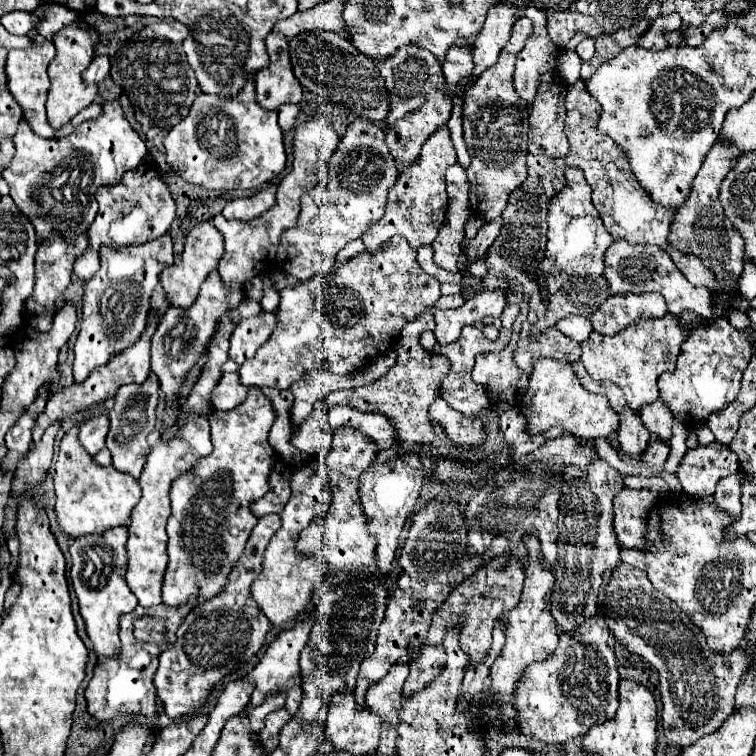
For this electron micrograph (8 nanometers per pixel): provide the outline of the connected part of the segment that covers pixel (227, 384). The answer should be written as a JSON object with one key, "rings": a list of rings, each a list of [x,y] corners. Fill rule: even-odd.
{"rings":[[[238,372],[232,374],[222,374],[220,382],[212,390],[212,404],[216,410],[230,410],[236,408],[248,394],[248,388],[240,384]]]}

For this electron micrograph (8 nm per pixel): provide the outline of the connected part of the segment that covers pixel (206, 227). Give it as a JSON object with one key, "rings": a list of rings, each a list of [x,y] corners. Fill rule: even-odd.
{"rings":[[[210,220],[200,222],[196,228],[192,228],[190,234],[186,236],[186,246],[184,246],[182,258],[176,264],[166,266],[160,274],[160,280],[162,280],[164,290],[166,290],[166,302],[170,306],[180,306],[180,308],[192,306],[196,296],[198,296],[200,284],[218,266],[218,260],[222,258],[222,252],[224,252],[222,234],[214,228],[214,224]]]}

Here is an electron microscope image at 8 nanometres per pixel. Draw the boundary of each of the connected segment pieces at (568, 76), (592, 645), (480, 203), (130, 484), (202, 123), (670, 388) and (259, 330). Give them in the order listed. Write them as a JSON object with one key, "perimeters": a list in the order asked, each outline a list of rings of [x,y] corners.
{"perimeters":[[[[566,50],[558,55],[558,70],[566,84],[574,84],[580,78],[580,64],[582,60],[574,50]]],[[[598,608],[594,620],[580,624],[572,632],[560,634],[558,648],[544,660],[526,666],[522,680],[514,690],[514,710],[518,712],[518,726],[522,732],[528,732],[542,740],[544,744],[564,744],[574,736],[582,736],[590,730],[590,726],[610,720],[618,708],[618,666],[614,658],[614,634],[606,626],[602,612]]],[[[522,16],[512,26],[512,38],[502,48],[498,62],[482,72],[472,88],[464,94],[464,140],[472,156],[466,168],[470,182],[470,204],[472,210],[486,220],[494,220],[506,208],[508,196],[526,180],[526,144],[528,144],[528,116],[530,106],[516,94],[512,84],[514,60],[524,42],[532,36],[530,18]]],[[[80,422],[62,438],[54,468],[56,514],[60,528],[72,536],[106,532],[106,528],[122,526],[130,518],[132,508],[140,500],[140,484],[134,476],[118,472],[114,466],[98,466],[78,440]]],[[[246,74],[246,84],[236,96],[218,96],[218,94],[200,94],[186,118],[182,118],[164,138],[166,160],[178,176],[186,182],[210,188],[210,190],[248,190],[266,184],[286,166],[286,152],[282,144],[282,130],[278,126],[278,112],[266,110],[256,102],[256,84],[254,76]]],[[[720,318],[710,328],[696,328],[681,346],[676,370],[660,376],[660,398],[670,404],[674,418],[682,420],[688,428],[696,428],[700,422],[706,422],[710,412],[726,408],[726,404],[738,396],[742,372],[746,370],[750,356],[752,346],[748,346],[748,338],[732,328],[726,318]]],[[[260,312],[242,320],[230,338],[230,358],[240,366],[250,360],[256,350],[270,338],[270,330],[276,328],[274,312]]]]}

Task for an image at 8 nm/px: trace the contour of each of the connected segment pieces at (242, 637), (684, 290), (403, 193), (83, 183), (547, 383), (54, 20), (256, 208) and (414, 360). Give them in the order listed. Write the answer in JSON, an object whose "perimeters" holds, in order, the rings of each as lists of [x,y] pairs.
{"perimeters":[[[[270,514],[262,516],[254,526],[244,556],[236,562],[232,572],[228,574],[228,582],[222,592],[204,604],[196,604],[192,612],[188,612],[176,632],[176,642],[170,644],[160,654],[160,666],[154,678],[158,690],[158,702],[166,710],[170,718],[198,714],[206,704],[210,688],[226,674],[248,662],[266,642],[266,632],[270,628],[270,620],[262,614],[258,604],[250,594],[250,584],[254,576],[262,570],[262,556],[266,544],[280,528],[280,516]]],[[[616,240],[610,246],[610,252],[606,252],[606,268],[604,276],[608,280],[608,286],[612,294],[624,294],[624,292],[660,292],[666,298],[668,312],[680,314],[684,310],[696,312],[702,318],[712,316],[712,298],[710,290],[704,286],[690,284],[680,268],[662,252],[662,248],[654,248],[650,244],[628,244],[626,240]]],[[[438,126],[438,130],[424,142],[418,160],[414,164],[404,166],[398,176],[398,184],[390,190],[386,214],[378,224],[372,224],[368,232],[362,234],[362,240],[366,244],[368,252],[376,252],[382,248],[394,234],[402,234],[408,238],[408,244],[412,248],[420,248],[424,244],[432,244],[438,236],[438,228],[444,222],[444,214],[448,208],[448,194],[446,194],[446,168],[456,164],[456,150],[450,138],[448,126]]],[[[108,100],[102,102],[102,114],[98,118],[82,122],[66,138],[52,140],[26,132],[32,132],[32,128],[22,118],[14,134],[16,154],[10,166],[2,170],[2,178],[10,186],[16,206],[30,216],[40,240],[50,236],[50,232],[64,236],[86,232],[96,216],[94,192],[104,184],[116,184],[124,172],[138,168],[148,154],[146,142],[124,118],[122,106]]],[[[534,358],[530,386],[520,400],[520,410],[528,420],[530,434],[542,434],[550,428],[570,430],[578,438],[608,438],[618,430],[618,414],[610,408],[608,398],[584,390],[570,366],[570,362]]],[[[48,4],[48,8],[38,8],[34,12],[46,12],[46,20],[42,20],[42,24],[38,24],[38,32],[42,32],[42,36],[48,36],[52,40],[52,34],[62,30],[66,24],[72,24],[76,20],[80,20],[82,16],[62,4]]],[[[270,186],[270,188],[264,188],[260,192],[256,192],[254,196],[250,198],[238,198],[238,200],[230,200],[222,214],[226,220],[252,220],[256,216],[260,216],[264,210],[268,210],[270,206],[274,206],[276,202],[276,186]]],[[[432,310],[422,312],[416,320],[406,324],[406,328],[402,328],[400,340],[396,344],[398,348],[396,364],[374,384],[364,386],[364,410],[386,414],[390,422],[400,430],[400,446],[404,450],[412,450],[416,448],[416,444],[430,442],[434,438],[432,422],[428,418],[428,406],[434,402],[438,394],[442,376],[446,376],[446,368],[450,368],[450,362],[444,356],[438,356],[436,352],[428,352],[420,346],[418,338],[424,330],[434,330]]]]}

